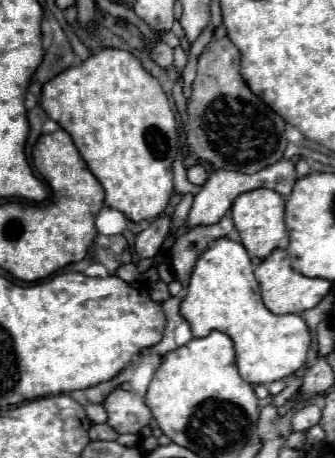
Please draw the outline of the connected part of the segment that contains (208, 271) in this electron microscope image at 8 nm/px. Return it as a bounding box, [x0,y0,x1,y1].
[181,238,311,384]

